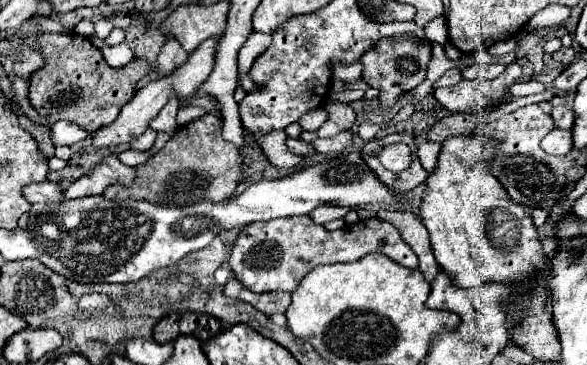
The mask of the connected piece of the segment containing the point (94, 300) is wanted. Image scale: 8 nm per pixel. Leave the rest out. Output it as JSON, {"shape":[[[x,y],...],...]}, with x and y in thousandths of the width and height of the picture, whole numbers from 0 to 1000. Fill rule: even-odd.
{"shape":[[[152,805],[152,811],[141,811],[135,822],[135,849],[145,855],[145,849],[179,849],[186,833],[182,811],[175,805]]]}

